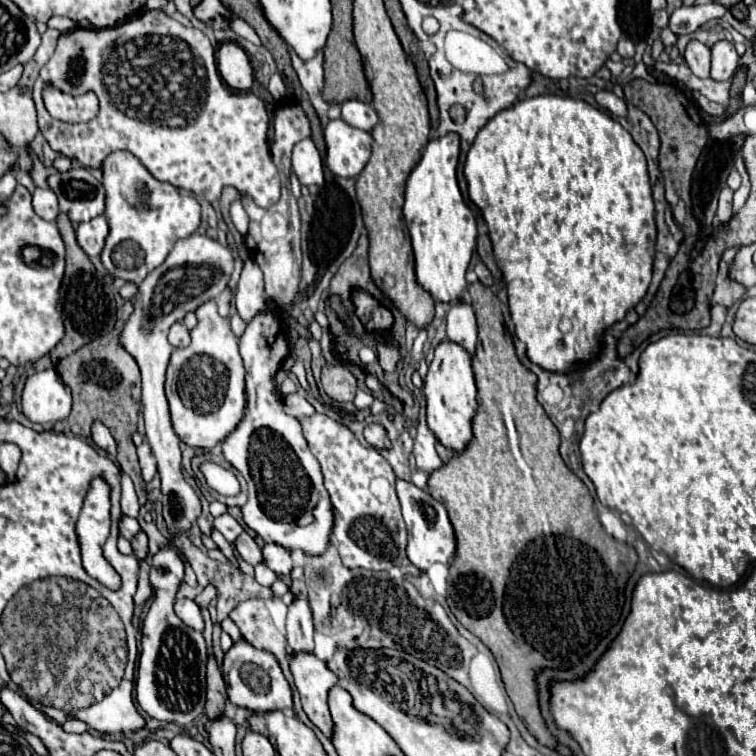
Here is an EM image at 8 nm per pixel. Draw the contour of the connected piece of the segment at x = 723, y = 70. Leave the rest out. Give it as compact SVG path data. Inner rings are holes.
M726 40L716 42L712 48L712 78L718 82L730 80L738 68L738 54Z

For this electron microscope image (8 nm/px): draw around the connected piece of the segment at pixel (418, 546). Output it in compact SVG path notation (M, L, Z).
M400 480L396 482L396 492L402 504L402 516L406 520L406 528L408 528L408 546L406 546L406 556L408 560L420 570L420 572L428 572L428 568L436 562L440 564L450 564L454 554L456 554L456 536L452 530L452 524L448 520L446 508L434 500L428 492L416 488L412 482Z

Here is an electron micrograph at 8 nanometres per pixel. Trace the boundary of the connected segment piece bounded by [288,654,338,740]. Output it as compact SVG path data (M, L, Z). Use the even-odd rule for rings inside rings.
M298 654L288 656L290 670L296 682L296 688L300 692L302 710L310 718L310 722L328 738L332 740L334 722L328 710L328 692L332 686L338 684L338 678L334 672L326 668L322 660L318 660L314 654Z

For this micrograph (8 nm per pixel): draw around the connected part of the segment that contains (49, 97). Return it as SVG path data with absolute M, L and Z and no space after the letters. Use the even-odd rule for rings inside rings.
M50 84L44 88L44 104L54 118L70 124L88 122L98 114L98 98L92 92L84 96L70 96Z

